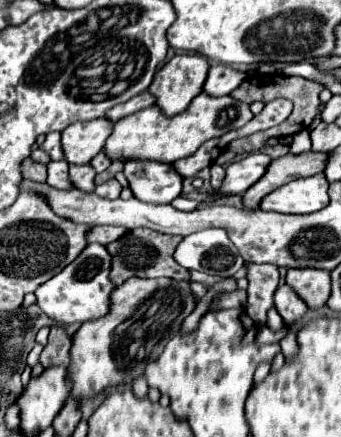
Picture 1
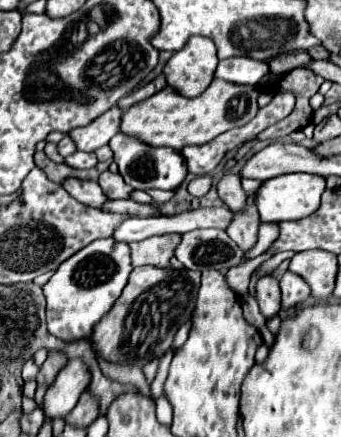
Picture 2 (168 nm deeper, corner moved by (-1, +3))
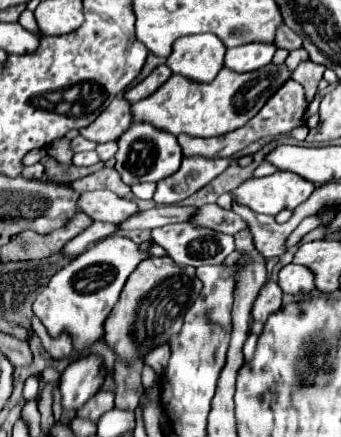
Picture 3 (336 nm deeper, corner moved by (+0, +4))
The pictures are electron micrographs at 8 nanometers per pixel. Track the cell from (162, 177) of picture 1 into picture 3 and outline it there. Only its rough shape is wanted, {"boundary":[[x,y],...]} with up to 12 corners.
{"boundary":[[133,124],[117,140],[115,170],[129,186],[177,172],[175,136]]}

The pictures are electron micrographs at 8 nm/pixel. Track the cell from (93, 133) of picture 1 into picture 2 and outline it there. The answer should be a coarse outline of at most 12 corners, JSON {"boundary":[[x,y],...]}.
{"boundary":[[122,109],[70,131],[78,151],[96,151],[120,131]]}

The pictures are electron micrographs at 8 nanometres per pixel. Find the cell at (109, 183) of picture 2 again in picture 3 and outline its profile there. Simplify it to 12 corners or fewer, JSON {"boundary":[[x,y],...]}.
{"boundary":[[115,168],[67,184],[79,194],[87,190],[111,190],[121,198],[131,188],[121,182]]}

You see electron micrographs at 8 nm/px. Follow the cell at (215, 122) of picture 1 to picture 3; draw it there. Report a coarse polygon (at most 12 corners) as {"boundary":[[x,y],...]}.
{"boundary":[[221,68],[209,84],[173,74],[131,104],[133,122],[173,136],[247,124],[291,72]]}

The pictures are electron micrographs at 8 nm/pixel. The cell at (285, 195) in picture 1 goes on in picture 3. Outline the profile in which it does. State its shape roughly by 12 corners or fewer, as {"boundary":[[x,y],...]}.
{"boundary":[[275,172],[233,190],[253,212],[295,210],[315,184]]}

